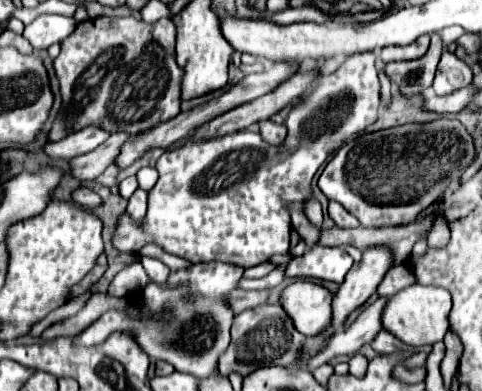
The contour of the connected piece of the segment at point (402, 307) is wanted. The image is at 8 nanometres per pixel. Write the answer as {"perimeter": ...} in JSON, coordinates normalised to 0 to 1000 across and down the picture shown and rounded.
{"perimeter":[[[859,726],[859,731],[830,742],[826,752],[817,752],[805,767],[805,777],[797,788],[793,829],[805,849],[813,849],[822,864],[830,864],[834,875],[842,875],[851,885],[900,880],[900,875],[917,870],[929,844],[934,793],[938,793],[938,762],[925,737]]]}

